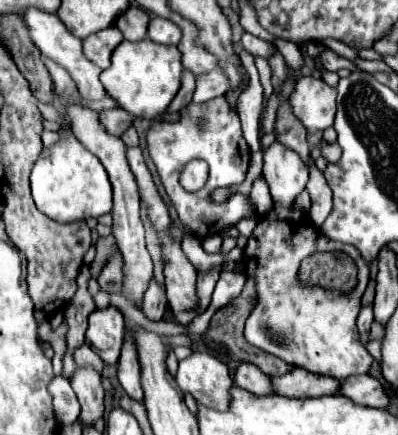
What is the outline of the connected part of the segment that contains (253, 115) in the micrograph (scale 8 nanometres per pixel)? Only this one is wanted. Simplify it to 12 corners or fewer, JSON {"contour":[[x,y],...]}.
{"contour":[[238,52],[248,76],[238,100],[244,138],[252,152],[260,150],[258,120],[262,84],[254,56]]}

